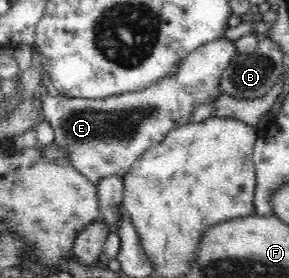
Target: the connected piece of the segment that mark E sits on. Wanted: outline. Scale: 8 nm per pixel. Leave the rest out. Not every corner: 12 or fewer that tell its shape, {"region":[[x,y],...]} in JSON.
{"region":[[224,36],[175,73],[106,98],[40,96],[71,165],[124,177],[238,54]]}

